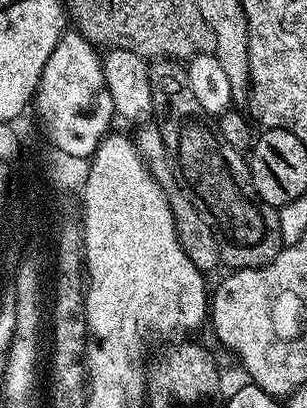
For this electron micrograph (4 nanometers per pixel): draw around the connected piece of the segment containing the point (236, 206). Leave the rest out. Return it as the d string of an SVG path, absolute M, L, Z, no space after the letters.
M156 61L151 64L152 69L152 99L153 99L153 106L154 106L154 115L155 118L160 118L158 120L158 126L160 128L160 132L162 133L162 141L166 141L166 145L168 146L168 153L169 156L182 180L183 186L186 188L187 194L192 198L194 202L196 202L196 208L204 214L204 218L208 220L208 224L212 227L213 231L216 233L216 238L220 241L220 258L226 264L229 263L229 268L232 269L239 269L241 267L265 267L269 261L274 258L275 255L278 254L279 251L282 249L281 239L280 239L280 231L279 231L279 210L275 207L265 207L264 202L258 197L258 193L254 189L254 181L252 180L252 168L250 166L249 160L245 158L245 156L238 150L231 147L227 141L222 137L222 133L220 132L219 126L209 117L209 115L204 112L202 109L202 105L198 105L198 97L194 97L194 89L190 89L190 81L188 80L188 72L185 70L183 66L179 62L176 61Z

